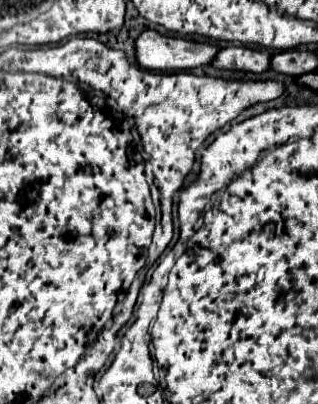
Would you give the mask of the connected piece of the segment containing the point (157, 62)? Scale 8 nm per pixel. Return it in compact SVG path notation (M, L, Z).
M146 30L136 40L138 62L148 70L190 70L212 64L216 50L214 44L162 36L156 30Z

